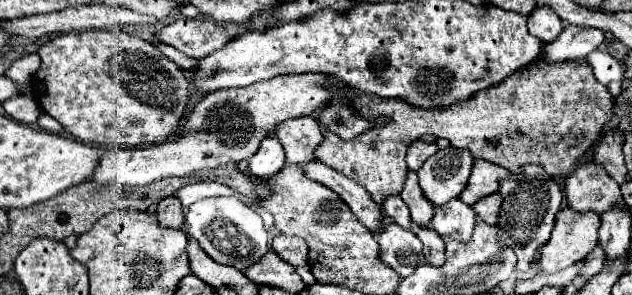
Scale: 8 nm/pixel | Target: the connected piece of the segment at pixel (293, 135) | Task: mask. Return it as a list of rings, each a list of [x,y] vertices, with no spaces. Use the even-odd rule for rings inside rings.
[[[306,115],[306,117],[296,117],[284,123],[278,123],[274,129],[274,135],[282,143],[288,163],[316,161],[314,151],[320,145],[322,129],[318,127],[314,117]]]

